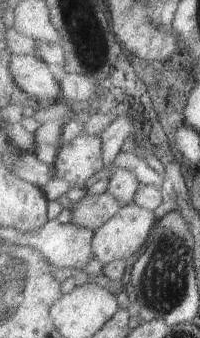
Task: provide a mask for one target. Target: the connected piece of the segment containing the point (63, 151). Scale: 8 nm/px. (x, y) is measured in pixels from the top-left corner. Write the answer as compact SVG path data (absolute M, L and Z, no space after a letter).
M81 132L57 146L53 163L56 179L62 179L73 188L84 189L86 181L104 168L102 139L98 134Z

